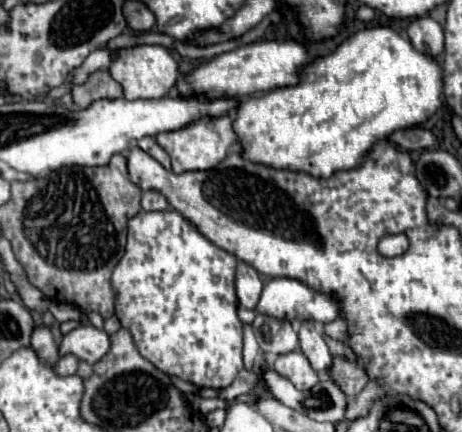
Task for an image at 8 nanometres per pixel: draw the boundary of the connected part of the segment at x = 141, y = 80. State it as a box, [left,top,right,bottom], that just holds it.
[109,46,179,100]

